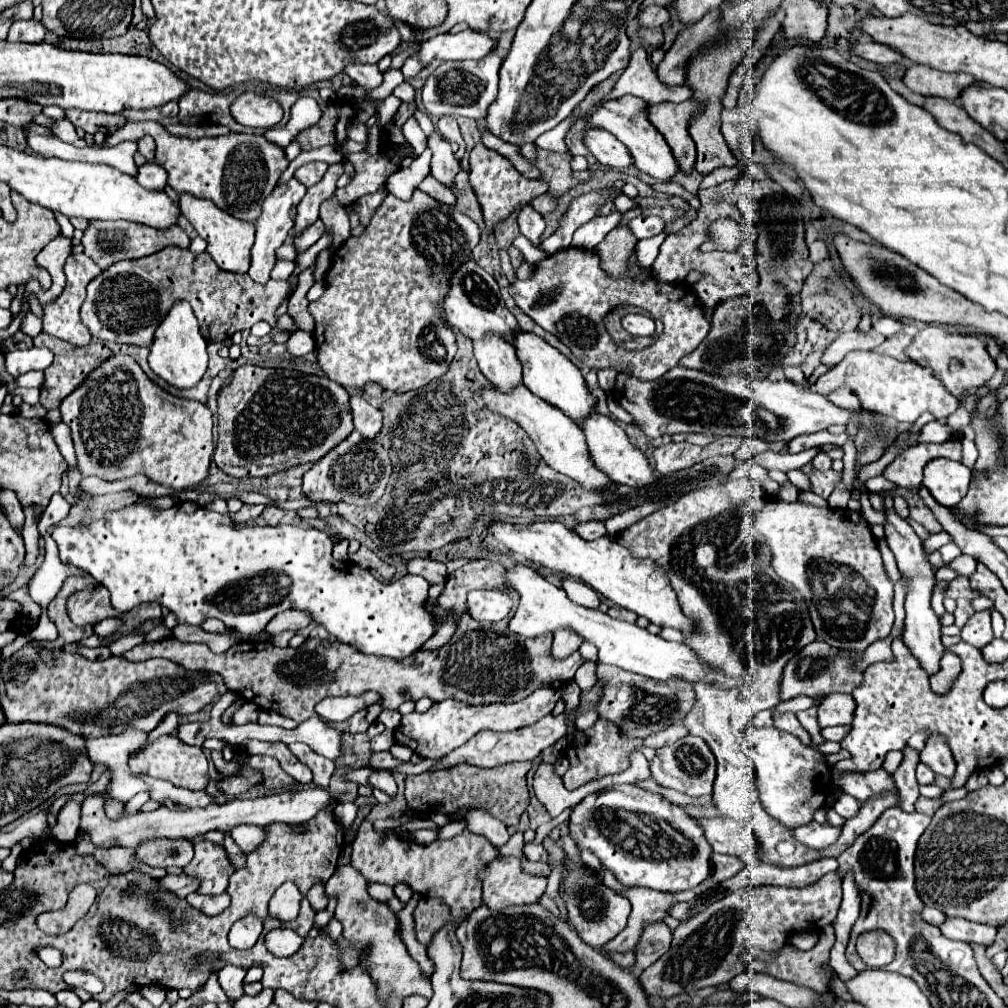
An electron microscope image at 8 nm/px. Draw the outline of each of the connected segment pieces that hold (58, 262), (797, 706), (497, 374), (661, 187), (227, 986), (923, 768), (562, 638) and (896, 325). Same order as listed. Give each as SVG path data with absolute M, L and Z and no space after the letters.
M63 235L55 237L51 243L47 243L43 247L43 251L37 255L35 261L37 261L37 267L43 267L51 275L53 283L51 283L49 289L43 289L39 285L39 281L35 277L31 277L29 283L27 283L27 293L25 295L29 295L29 291L35 291L39 303L53 301L55 295L59 295L65 287L63 265L65 265L65 259L69 257L69 253L71 253L71 239L67 239Z
M797 697L797 699L791 699L791 701L781 701L775 709L779 713L787 713L787 711L797 713L797 711L803 711L803 709L809 709L809 707L811 707L809 697Z
M489 335L473 343L475 359L481 373L499 387L501 393L509 393L517 385L523 385L521 363L517 359L515 347L503 341L499 335Z
M655 183L651 187L668 196L678 196L684 199L684 188L678 183Z
M225 965L219 971L219 983L223 987L223 991L227 993L227 997L231 999L239 999L243 995L243 977L247 975L247 971L235 967L235 965Z
M919 763L917 765L917 783L919 785L929 785L929 783L933 783L933 779L935 779L935 773L927 765Z
M557 629L553 639L553 657L557 659L569 657L573 651L579 649L581 643L583 643L583 637L579 637L577 633L571 633L571 629Z
M881 317L873 327L879 333L883 333L885 337L891 337L891 335L897 335L903 329L903 323L897 321L897 319L893 319L893 317Z

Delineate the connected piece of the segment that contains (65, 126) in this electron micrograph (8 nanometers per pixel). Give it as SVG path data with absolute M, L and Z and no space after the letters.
M55 119L53 125L49 127L49 131L51 131L51 135L59 137L61 141L67 141L67 143L73 143L73 145L85 145L87 147L87 143L83 139L79 139L77 133L73 131L73 123L67 121L67 119Z

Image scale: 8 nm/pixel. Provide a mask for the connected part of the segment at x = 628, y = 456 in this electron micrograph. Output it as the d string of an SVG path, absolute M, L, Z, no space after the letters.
M593 413L591 417L579 421L577 425L585 433L585 437L587 437L587 445L589 445L589 451L591 451L591 459L613 481L619 481L619 483L629 485L629 487L635 487L635 489L645 489L645 487L649 487L649 485L653 485L657 481L655 469L649 465L649 459L645 457L645 453L641 453L629 441L629 437L623 431L623 427L619 427L615 421L611 421L605 415Z

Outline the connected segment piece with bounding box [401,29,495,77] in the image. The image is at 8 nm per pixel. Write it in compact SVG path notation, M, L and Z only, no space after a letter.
M473 29L461 33L443 33L435 35L405 61L401 67L405 77L415 77L423 67L427 67L433 59L441 61L465 61L465 59L481 59L495 47L495 39L487 33L479 33Z

